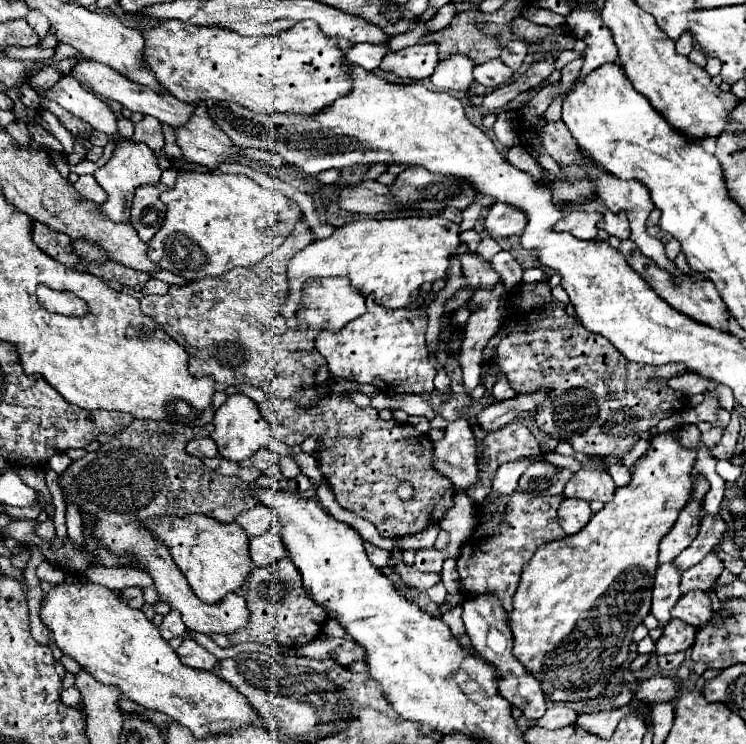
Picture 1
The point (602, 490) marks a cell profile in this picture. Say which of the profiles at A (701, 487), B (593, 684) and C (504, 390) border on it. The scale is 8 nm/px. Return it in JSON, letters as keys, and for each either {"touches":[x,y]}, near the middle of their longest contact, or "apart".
{"A":"apart","B":{"touches":[612,497]},"C":"apart"}

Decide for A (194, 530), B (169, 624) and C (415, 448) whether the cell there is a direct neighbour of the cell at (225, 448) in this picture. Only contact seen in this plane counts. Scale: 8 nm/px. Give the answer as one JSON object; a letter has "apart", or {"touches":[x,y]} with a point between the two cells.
{"A":"apart","B":"apart","C":{"touches":[265,421]}}

